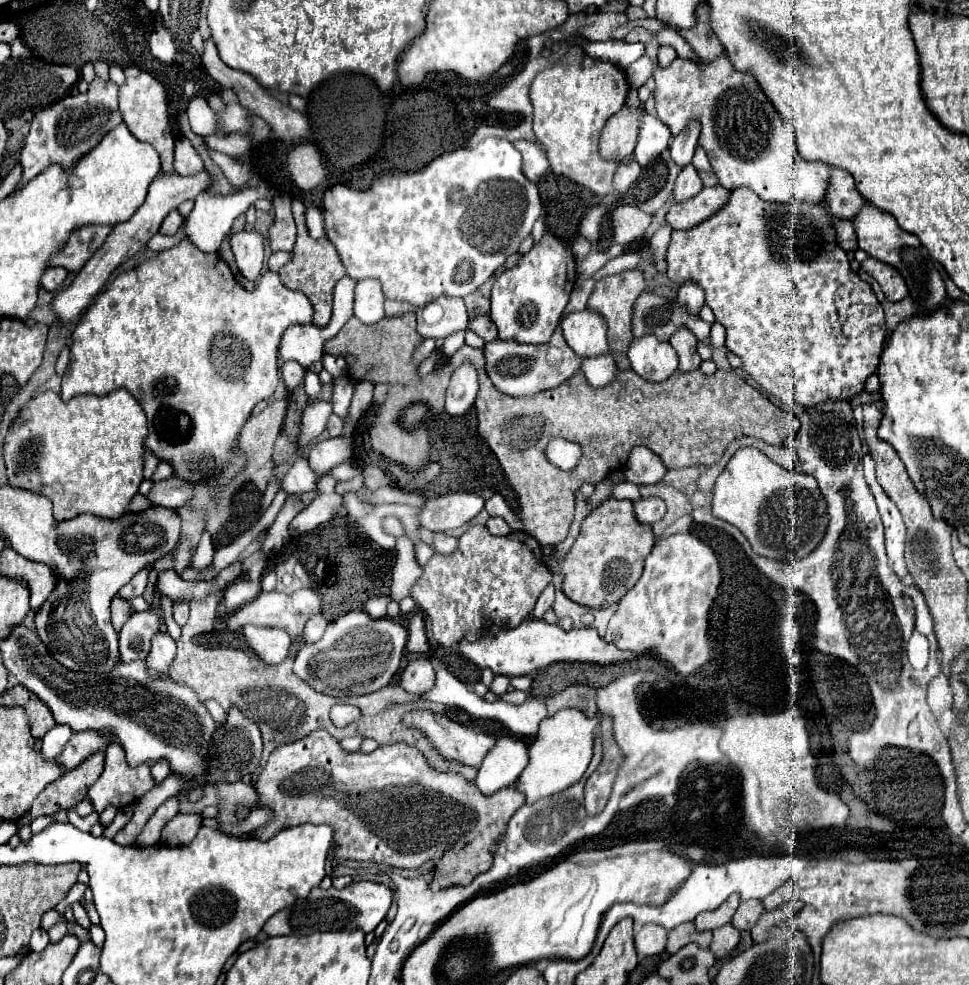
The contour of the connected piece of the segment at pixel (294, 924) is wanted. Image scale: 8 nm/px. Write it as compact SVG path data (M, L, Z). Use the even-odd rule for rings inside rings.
M359 881L359 883L351 883L347 885L345 889L327 889L323 891L321 887L315 887L311 889L309 897L303 899L303 901L295 901L295 905L291 905L291 909L285 909L283 913L277 913L271 921L267 921L267 929L263 929L267 935L311 935L315 931L341 931L341 929L351 929L355 931L355 927L351 925L357 925L357 929L361 929L363 933L371 933L387 915L389 907L391 907L391 901L393 901L393 889L385 883L375 883L375 881Z

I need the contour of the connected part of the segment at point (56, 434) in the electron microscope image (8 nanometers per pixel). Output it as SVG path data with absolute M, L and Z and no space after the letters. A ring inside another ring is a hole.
M117 389L105 397L79 395L69 403L53 391L31 399L13 421L5 437L5 465L11 487L33 491L53 503L53 517L65 521L81 513L103 519L119 519L129 511L131 499L139 493L143 477L143 455L147 439L147 419L137 399L127 389Z

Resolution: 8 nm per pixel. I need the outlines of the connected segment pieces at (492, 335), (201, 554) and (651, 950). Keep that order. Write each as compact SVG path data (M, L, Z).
M483 315L483 317L475 319L475 321L471 321L471 323L469 323L469 329L473 329L473 331L475 331L479 337L483 337L485 341L497 339L497 327L495 327L495 323L491 321L489 315Z
M203 531L201 539L199 539L199 545L197 545L195 559L193 559L193 569L201 569L201 567L209 565L209 563L213 561L213 551L215 551L213 539L209 537L209 533L207 533L207 531Z
M643 925L635 933L635 947L641 957L651 957L663 953L667 943L667 931L659 925Z

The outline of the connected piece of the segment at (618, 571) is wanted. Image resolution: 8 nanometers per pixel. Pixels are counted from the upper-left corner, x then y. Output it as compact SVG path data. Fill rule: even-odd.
M613 497L603 501L583 519L579 537L559 567L565 575L563 593L571 601L591 609L611 607L637 583L643 571L643 561L651 553L653 545L655 535L651 525L637 521L633 513L633 501L617 501Z

